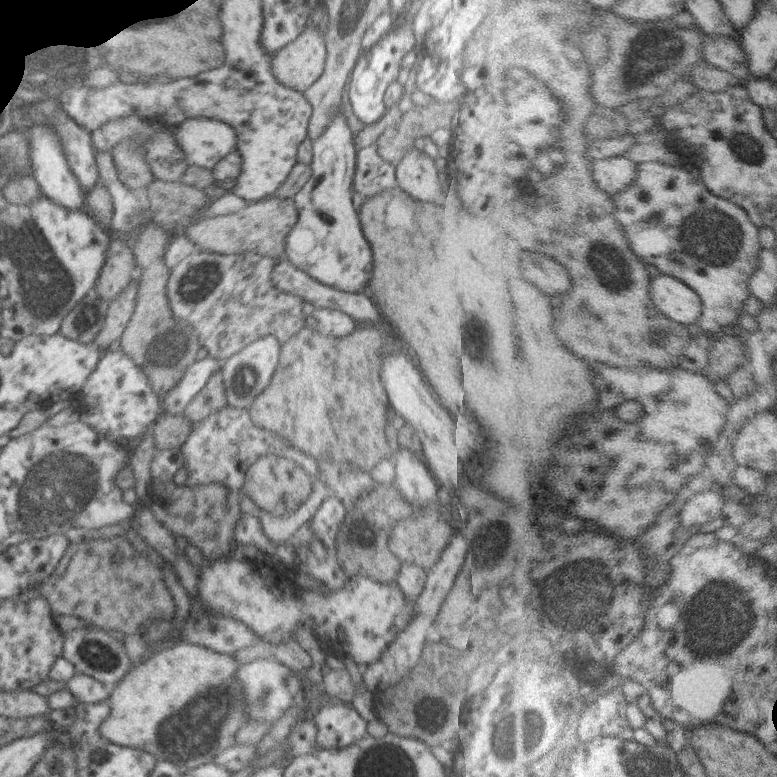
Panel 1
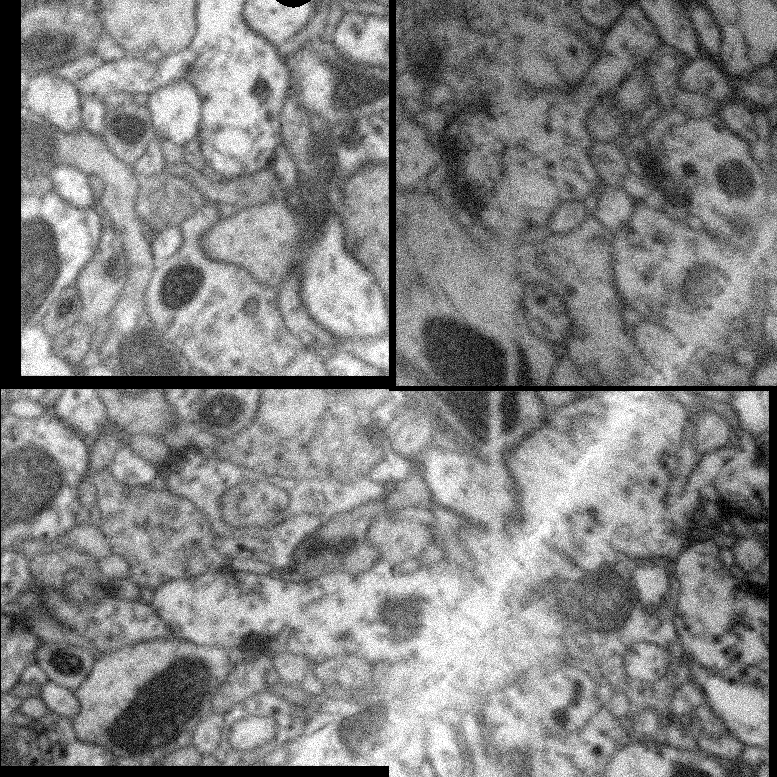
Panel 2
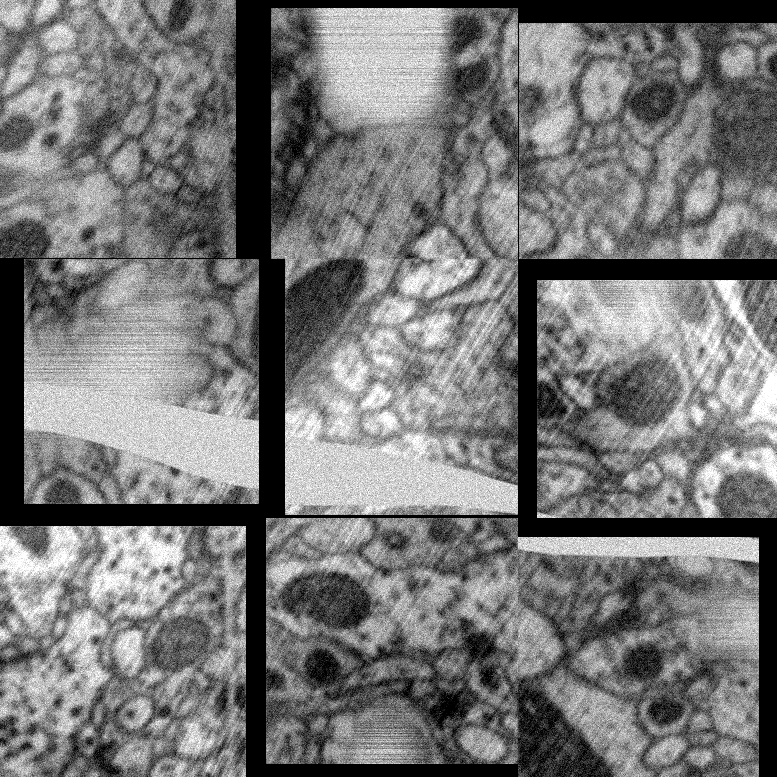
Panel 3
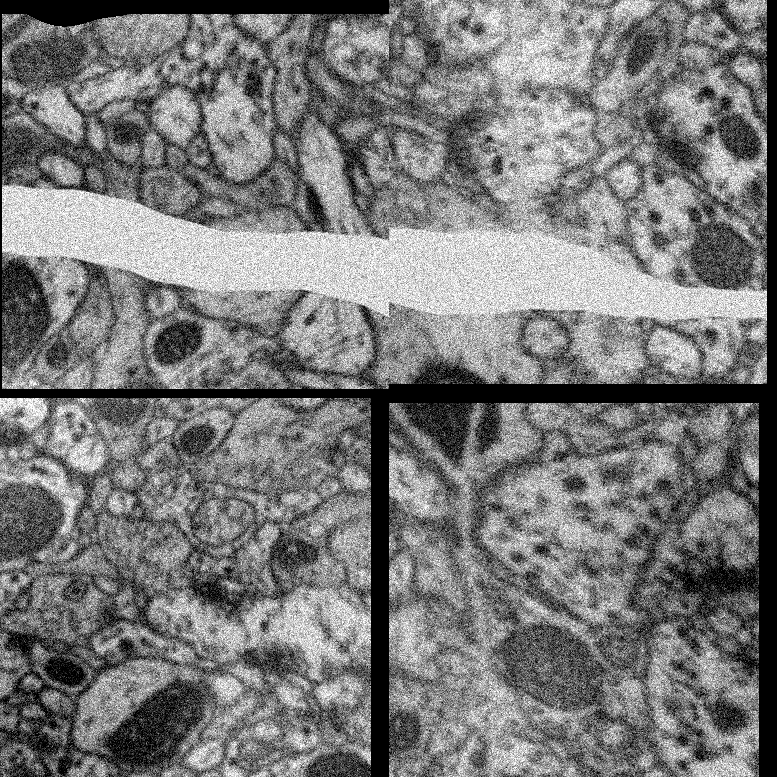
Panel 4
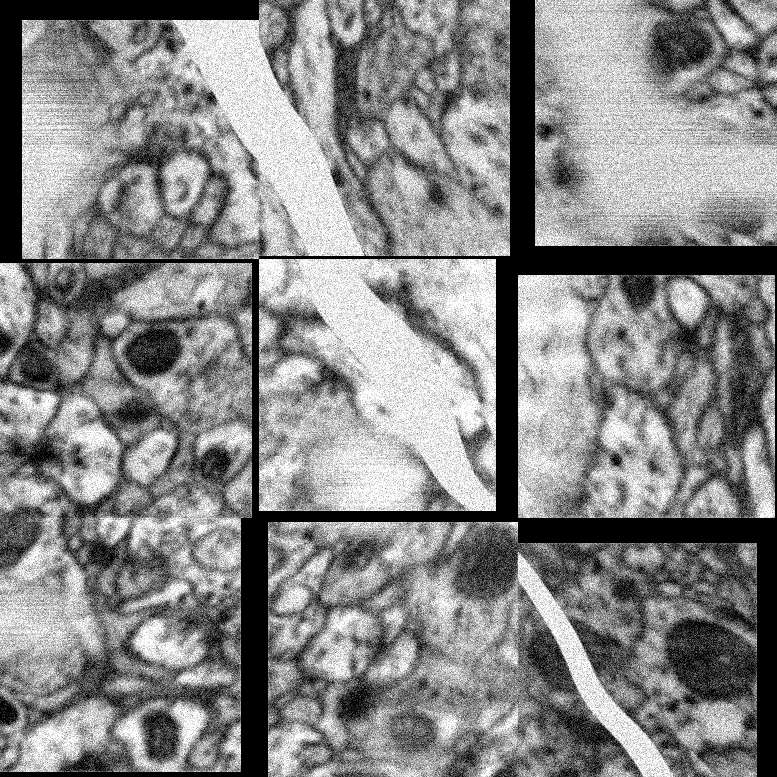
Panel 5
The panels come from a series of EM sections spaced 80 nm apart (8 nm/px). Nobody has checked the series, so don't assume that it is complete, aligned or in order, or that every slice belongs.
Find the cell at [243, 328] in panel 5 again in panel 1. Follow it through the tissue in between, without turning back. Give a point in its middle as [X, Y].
[286, 277]

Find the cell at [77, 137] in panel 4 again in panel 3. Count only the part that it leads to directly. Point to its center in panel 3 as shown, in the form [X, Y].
[736, 63]

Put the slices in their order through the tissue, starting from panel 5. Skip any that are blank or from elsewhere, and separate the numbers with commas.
5, 1, 4, 2, 3

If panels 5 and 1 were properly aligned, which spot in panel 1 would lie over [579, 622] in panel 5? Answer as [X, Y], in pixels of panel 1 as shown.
[583, 568]

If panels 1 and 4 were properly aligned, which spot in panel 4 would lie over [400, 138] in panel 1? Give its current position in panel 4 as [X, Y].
[391, 120]

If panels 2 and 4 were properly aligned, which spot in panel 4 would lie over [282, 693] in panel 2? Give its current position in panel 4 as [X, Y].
[286, 717]

